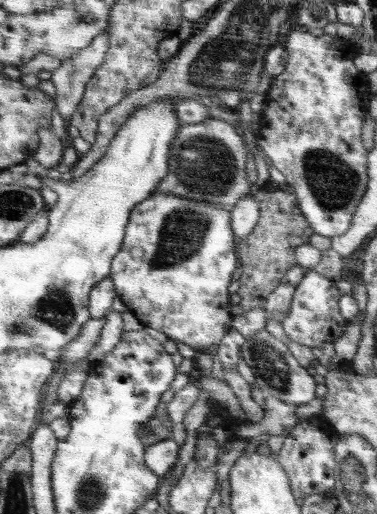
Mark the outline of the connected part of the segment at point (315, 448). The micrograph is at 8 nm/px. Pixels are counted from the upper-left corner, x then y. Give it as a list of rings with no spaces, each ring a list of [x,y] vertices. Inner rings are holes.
[[[319,414],[301,419],[290,432],[291,434],[285,437],[277,457],[290,477],[291,489],[303,497],[323,494],[323,491],[333,488],[335,485],[335,466],[337,466],[334,447],[339,439],[338,431],[333,429],[333,426],[323,415]]]

